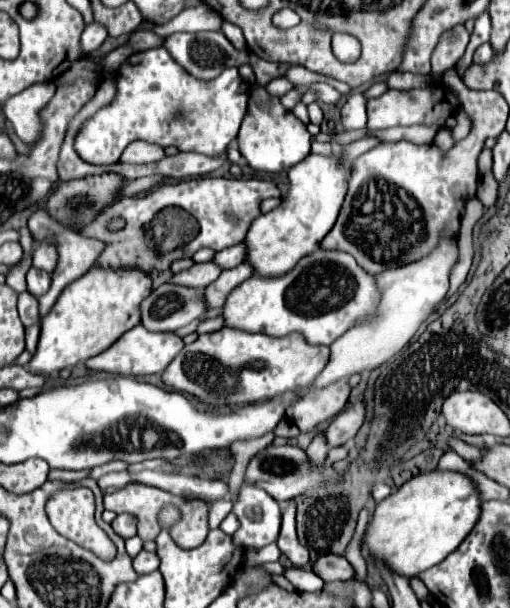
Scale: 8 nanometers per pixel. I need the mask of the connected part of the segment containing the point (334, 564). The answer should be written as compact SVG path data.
M323 554L323 558L317 558L311 566L311 570L323 580L323 582L335 582L335 580L353 580L353 568L345 560L345 556L339 554Z

